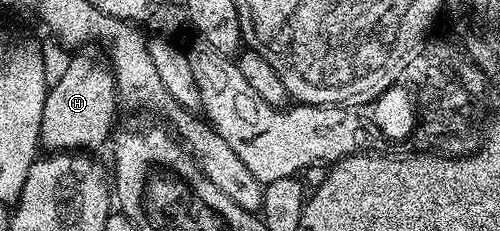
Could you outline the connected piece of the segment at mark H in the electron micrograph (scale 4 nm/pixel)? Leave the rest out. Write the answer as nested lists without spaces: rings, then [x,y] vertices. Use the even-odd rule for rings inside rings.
[[[82,54],[71,55],[67,72],[60,74],[60,82],[49,85],[46,93],[38,138],[41,147],[50,152],[94,150],[90,148],[100,147],[106,139],[107,143],[115,131],[114,106],[119,99],[114,74],[101,59],[78,55]]]

